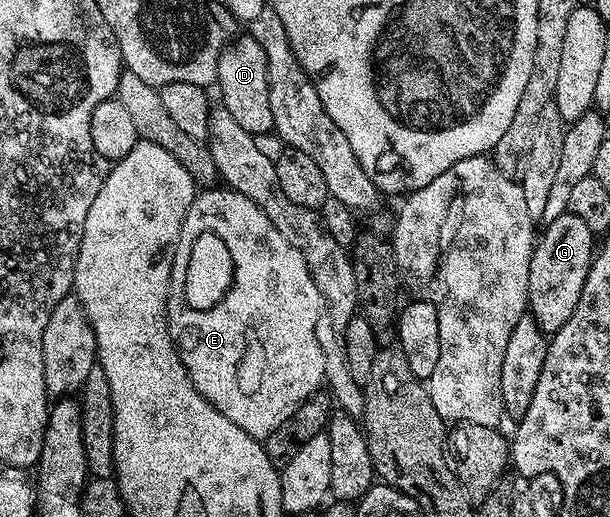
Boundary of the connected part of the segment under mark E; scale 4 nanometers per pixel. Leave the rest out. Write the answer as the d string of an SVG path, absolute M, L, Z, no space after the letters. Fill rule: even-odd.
M206 187L195 192L194 201L186 212L183 234L193 239L199 233L214 233L228 245L234 264L234 280L222 301L210 310L184 307L178 295L169 298L166 316L170 318L170 333L178 354L200 395L212 403L236 427L248 435L265 439L300 407L302 401L323 388L326 372L320 343L316 343L316 319L324 312L322 296L304 263L304 255L272 227L272 219L244 195L229 187Z

